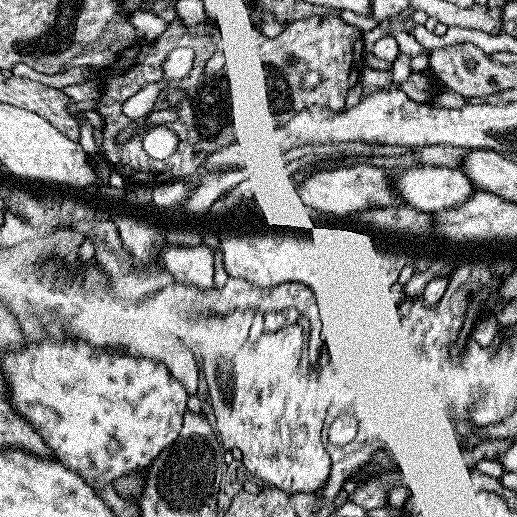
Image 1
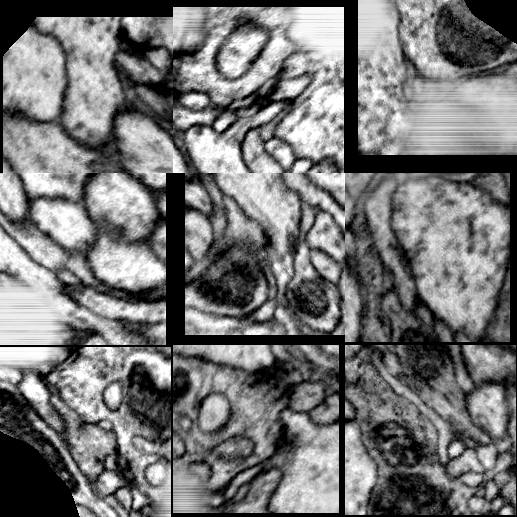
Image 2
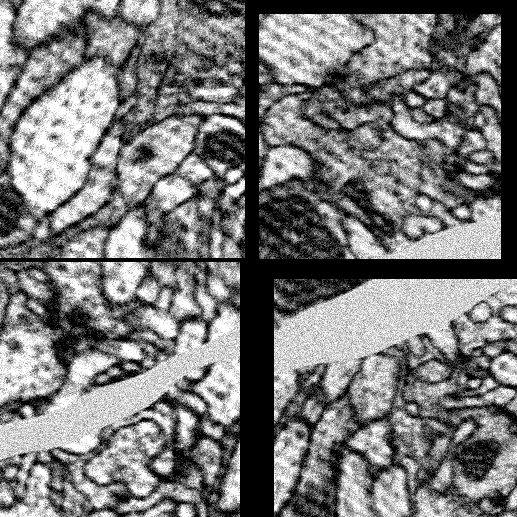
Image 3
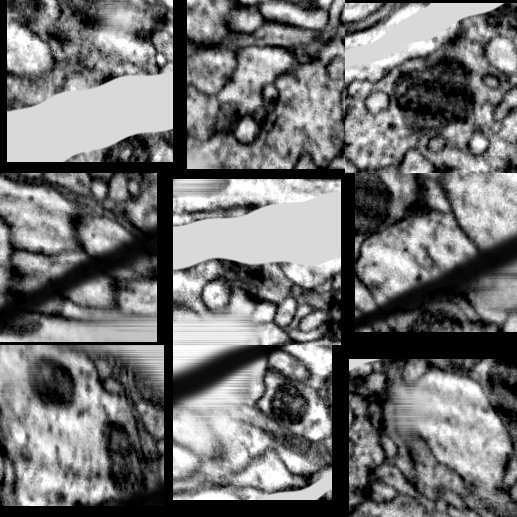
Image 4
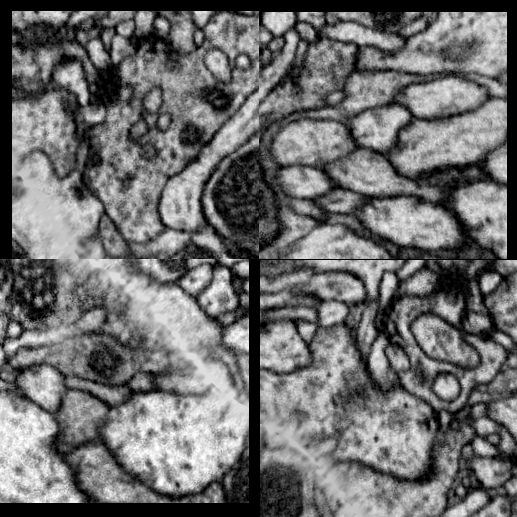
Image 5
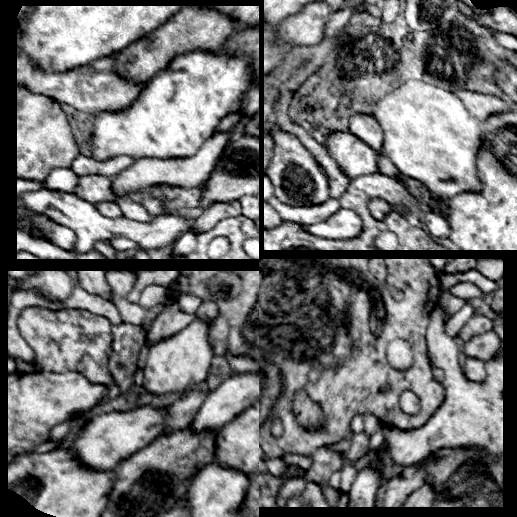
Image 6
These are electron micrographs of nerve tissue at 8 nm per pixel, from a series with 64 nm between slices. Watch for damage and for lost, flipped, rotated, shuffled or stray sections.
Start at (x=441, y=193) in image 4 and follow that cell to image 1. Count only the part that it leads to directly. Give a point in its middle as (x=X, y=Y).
(x=126, y=510)

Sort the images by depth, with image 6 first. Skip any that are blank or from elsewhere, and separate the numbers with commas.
6, 3, 5, 2, 1, 4

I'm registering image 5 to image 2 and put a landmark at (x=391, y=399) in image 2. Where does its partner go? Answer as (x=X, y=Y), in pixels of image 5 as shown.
(x=76, y=296)

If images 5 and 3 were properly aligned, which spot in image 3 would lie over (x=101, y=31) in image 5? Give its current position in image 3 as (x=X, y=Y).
(x=477, y=114)

